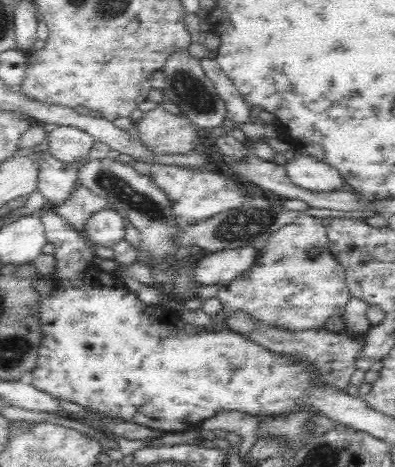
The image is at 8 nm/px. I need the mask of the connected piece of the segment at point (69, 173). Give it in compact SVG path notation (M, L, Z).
M37 151L29 156L37 164L36 191L42 193L47 205L53 203L53 208L61 205L69 197L78 177L75 164L67 166L48 151Z

